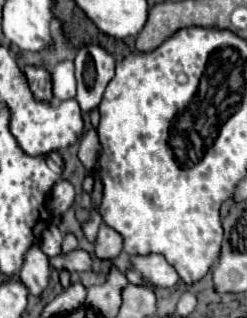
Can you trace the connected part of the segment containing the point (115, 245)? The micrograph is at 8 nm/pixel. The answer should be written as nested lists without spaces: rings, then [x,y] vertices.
[[[101,223],[95,255],[101,257],[101,259],[113,259],[113,257],[117,257],[117,255],[121,253],[121,249],[123,249],[123,239],[121,239],[121,235],[119,235],[113,227]]]

